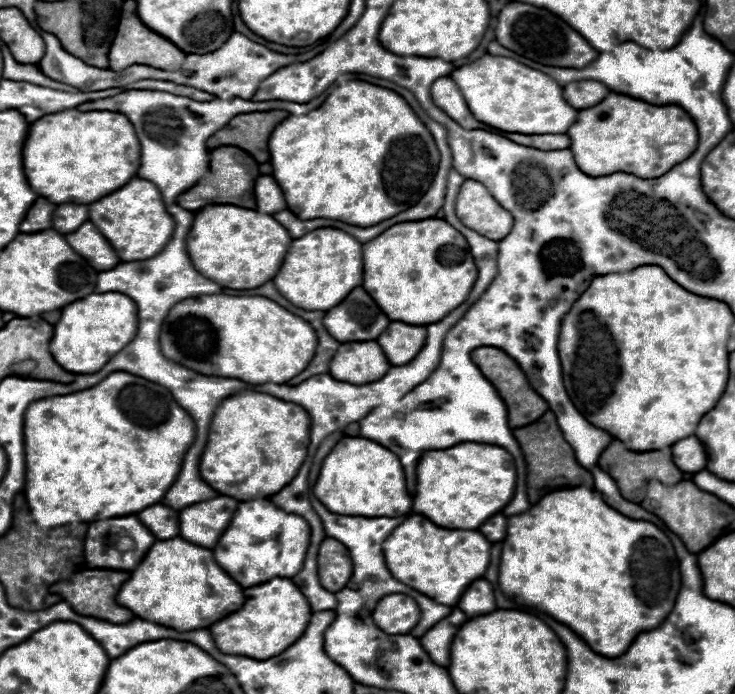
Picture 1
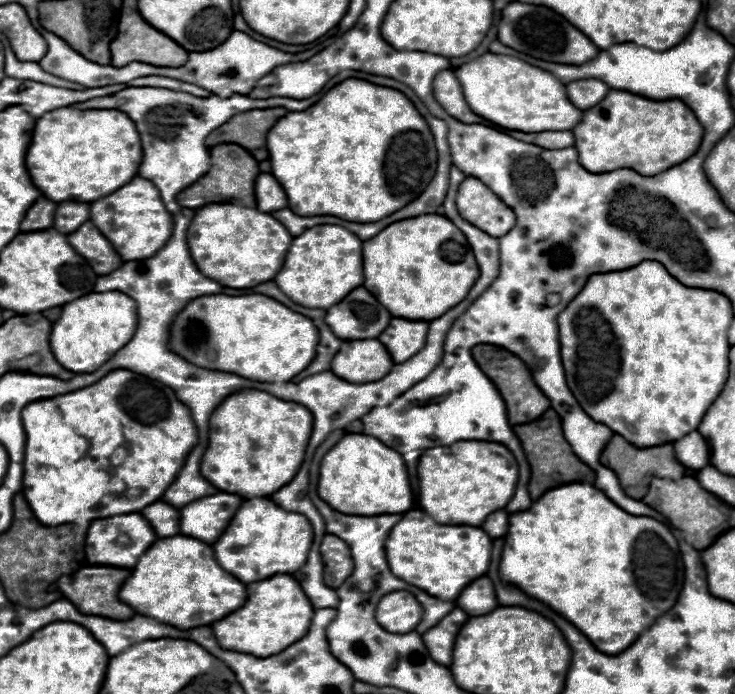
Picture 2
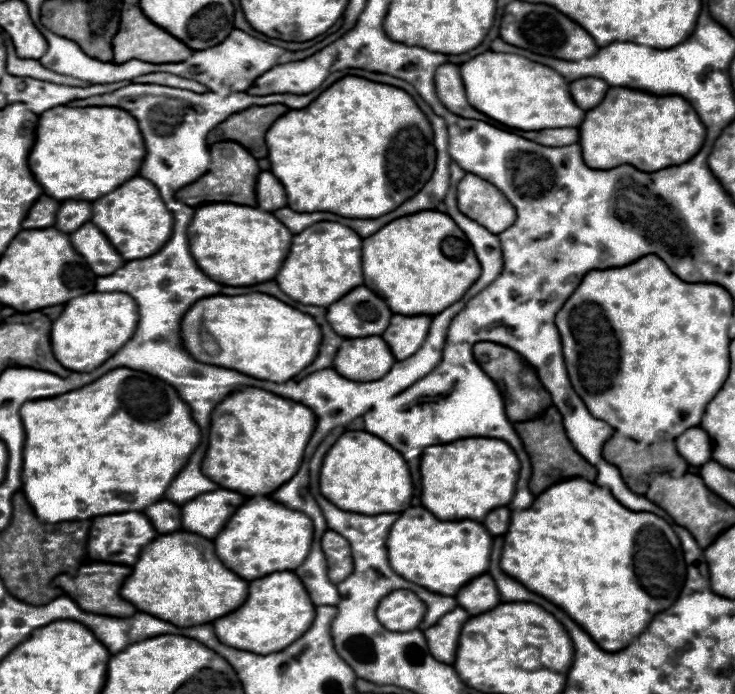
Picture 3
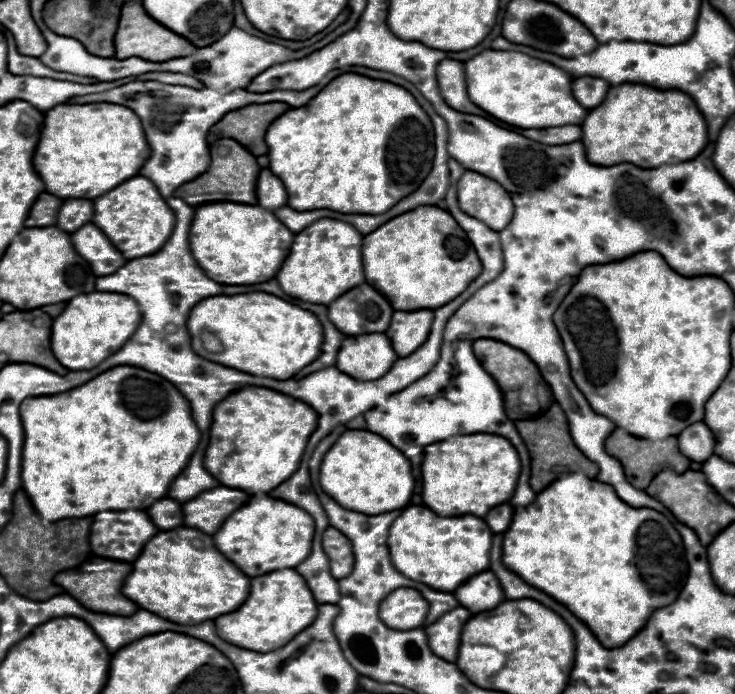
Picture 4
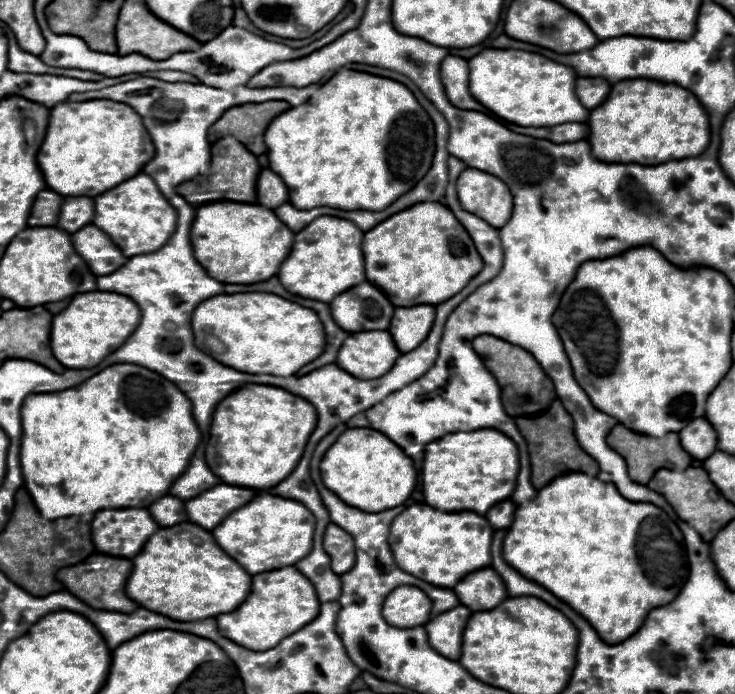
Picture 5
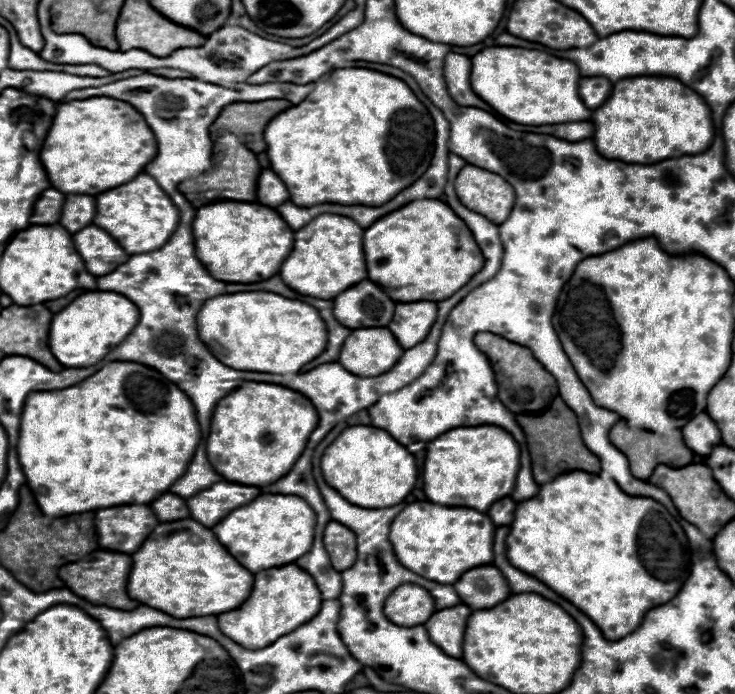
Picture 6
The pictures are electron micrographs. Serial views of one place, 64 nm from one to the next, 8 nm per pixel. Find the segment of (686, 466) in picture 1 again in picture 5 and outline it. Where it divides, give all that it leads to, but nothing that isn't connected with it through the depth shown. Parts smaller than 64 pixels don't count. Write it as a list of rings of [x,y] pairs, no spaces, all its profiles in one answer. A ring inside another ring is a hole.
[[[702,416],[700,420],[692,420],[692,424],[680,430],[680,444],[688,454],[704,460],[716,450],[718,434],[714,432],[712,424]]]

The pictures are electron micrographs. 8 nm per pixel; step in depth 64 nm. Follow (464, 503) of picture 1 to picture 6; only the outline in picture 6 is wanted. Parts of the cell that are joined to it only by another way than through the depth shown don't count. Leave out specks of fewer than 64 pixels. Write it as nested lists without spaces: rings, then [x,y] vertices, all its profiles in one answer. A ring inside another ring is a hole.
[[[482,424],[470,428],[452,428],[426,444],[424,494],[430,502],[442,506],[466,506],[478,512],[510,496],[520,468],[520,444],[500,426]]]

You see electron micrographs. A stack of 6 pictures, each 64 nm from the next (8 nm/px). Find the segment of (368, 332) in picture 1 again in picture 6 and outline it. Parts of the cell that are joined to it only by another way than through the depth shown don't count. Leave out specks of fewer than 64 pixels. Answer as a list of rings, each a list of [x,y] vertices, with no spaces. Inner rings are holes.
[[[362,280],[334,300],[338,322],[348,328],[388,326],[394,316],[394,300],[372,280]]]

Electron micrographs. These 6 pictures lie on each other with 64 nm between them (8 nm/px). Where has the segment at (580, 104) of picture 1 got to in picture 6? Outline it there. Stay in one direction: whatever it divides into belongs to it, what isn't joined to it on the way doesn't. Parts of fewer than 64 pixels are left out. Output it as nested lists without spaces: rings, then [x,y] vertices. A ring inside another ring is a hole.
[[[582,78],[580,80],[580,98],[588,108],[596,110],[606,102],[612,92],[612,82],[608,78]]]

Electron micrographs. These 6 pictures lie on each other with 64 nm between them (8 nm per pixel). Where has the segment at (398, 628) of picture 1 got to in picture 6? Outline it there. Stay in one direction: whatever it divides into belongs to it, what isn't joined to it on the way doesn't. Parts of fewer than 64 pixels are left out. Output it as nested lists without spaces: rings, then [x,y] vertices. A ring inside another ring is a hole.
[[[418,584],[398,586],[384,604],[384,614],[398,626],[424,624],[434,614],[434,598]]]

